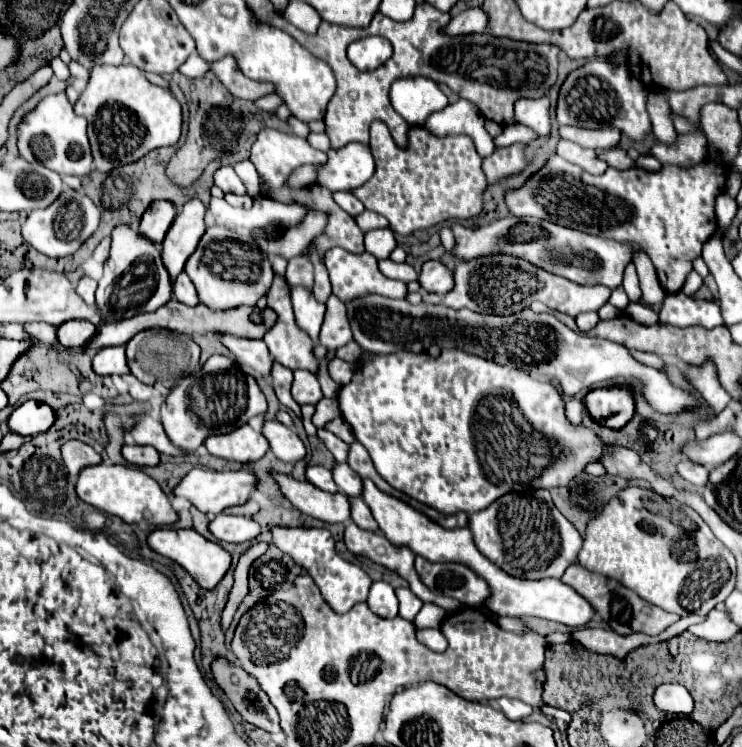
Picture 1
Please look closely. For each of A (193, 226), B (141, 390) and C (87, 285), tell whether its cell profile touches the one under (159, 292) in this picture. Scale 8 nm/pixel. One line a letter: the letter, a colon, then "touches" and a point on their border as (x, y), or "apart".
A: touches (164, 266)
B: apart
C: touches (94, 293)

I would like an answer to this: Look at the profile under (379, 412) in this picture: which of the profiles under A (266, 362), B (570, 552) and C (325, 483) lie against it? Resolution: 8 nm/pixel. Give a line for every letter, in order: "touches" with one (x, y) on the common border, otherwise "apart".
A: apart
B: touches (508, 492)
C: apart

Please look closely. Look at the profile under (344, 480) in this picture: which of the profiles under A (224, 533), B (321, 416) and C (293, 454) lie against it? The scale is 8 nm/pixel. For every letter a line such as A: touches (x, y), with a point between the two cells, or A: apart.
A: apart
B: apart
C: apart

